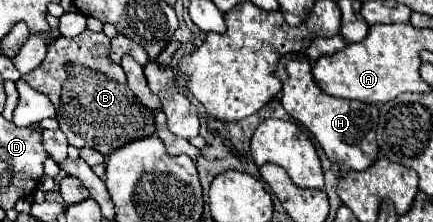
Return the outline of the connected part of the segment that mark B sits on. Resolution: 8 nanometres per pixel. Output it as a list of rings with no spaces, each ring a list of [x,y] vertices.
[[[89,29],[77,37],[57,37],[47,47],[43,63],[23,75],[25,83],[47,95],[55,105],[57,121],[69,145],[77,149],[93,147],[103,155],[155,133],[153,111],[141,105],[127,87],[121,65],[115,65],[107,55],[109,43],[111,39],[105,33],[93,33]]]

